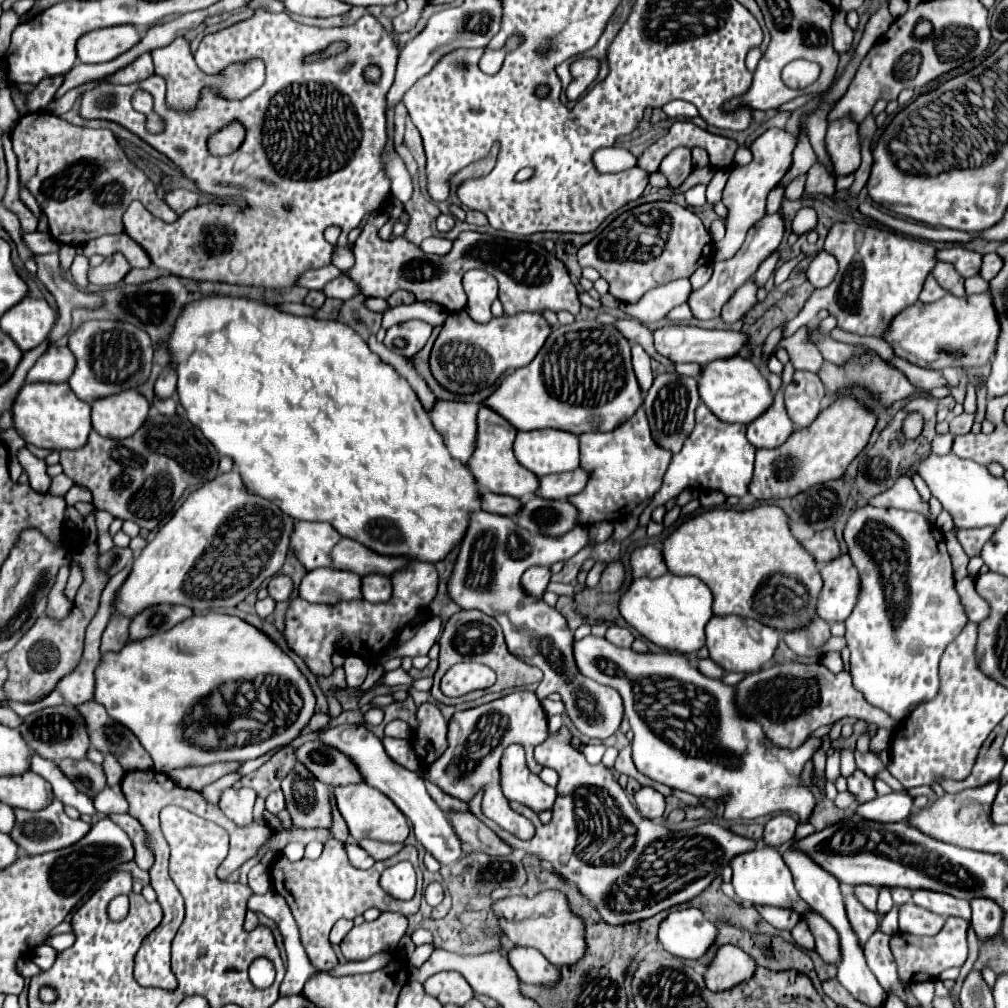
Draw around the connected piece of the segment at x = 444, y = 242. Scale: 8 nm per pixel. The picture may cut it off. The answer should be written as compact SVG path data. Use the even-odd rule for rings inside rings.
M430 236L420 246L430 254L446 254L452 248L452 240L442 238L442 236Z

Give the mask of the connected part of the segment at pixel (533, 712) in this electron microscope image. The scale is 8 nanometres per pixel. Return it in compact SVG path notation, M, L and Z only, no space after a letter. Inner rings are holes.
M516 690L512 694L506 694L498 700L492 700L488 704L460 710L450 718L448 724L448 748L446 752L426 766L422 770L424 778L434 782L442 792L446 792L452 798L458 798L462 802L470 802L476 794L476 790L486 788L486 808L484 814L492 818L498 826L504 830L520 836L520 838L532 838L534 828L524 816L514 812L510 808L510 802L502 794L500 788L500 758L502 752L510 744L522 744L526 750L526 762L530 772L538 774L542 770L540 764L534 760L534 748L548 738L548 722L546 722L546 712L536 698L534 692L530 690Z

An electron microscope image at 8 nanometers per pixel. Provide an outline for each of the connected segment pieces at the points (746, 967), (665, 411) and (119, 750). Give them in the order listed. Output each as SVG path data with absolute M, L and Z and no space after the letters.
M722 946L708 966L706 972L706 986L712 992L730 990L746 980L750 980L756 972L756 962L738 946Z
M662 372L654 378L654 384L644 398L644 410L652 428L652 436L660 446L672 450L674 454L680 452L684 440L694 430L694 410L698 402L700 394L698 394L698 382L694 378L676 372Z
M90 700L78 710L86 716L88 722L88 732L92 734L92 746L100 750L102 754L112 754L126 772L134 770L152 770L152 760L150 754L144 750L144 746L138 742L132 730L122 726L120 722L112 720L104 706L98 702Z

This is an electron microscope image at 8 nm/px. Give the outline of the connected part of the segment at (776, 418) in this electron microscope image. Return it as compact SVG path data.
M784 386L780 388L780 392L776 392L772 408L764 416L760 416L760 420L748 426L748 440L754 448L778 448L794 434L796 428L784 410L782 392Z

